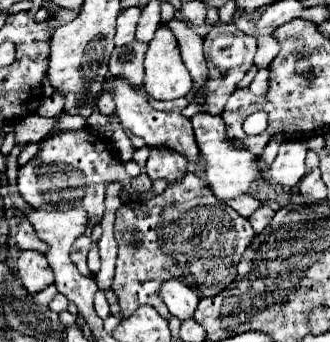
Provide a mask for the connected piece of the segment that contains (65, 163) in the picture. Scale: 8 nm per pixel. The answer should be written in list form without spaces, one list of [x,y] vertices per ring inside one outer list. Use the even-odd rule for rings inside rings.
[[[76,130],[76,132],[60,132],[44,142],[40,142],[40,152],[36,158],[32,158],[26,166],[18,170],[18,188],[22,198],[38,210],[62,210],[62,208],[84,208],[90,216],[90,228],[72,244],[70,260],[76,264],[82,276],[90,276],[86,256],[90,250],[90,232],[96,224],[100,224],[104,216],[104,190],[106,184],[118,180],[124,186],[128,184],[128,174],[122,166],[122,162],[112,152],[110,142],[92,136],[88,130]]]

